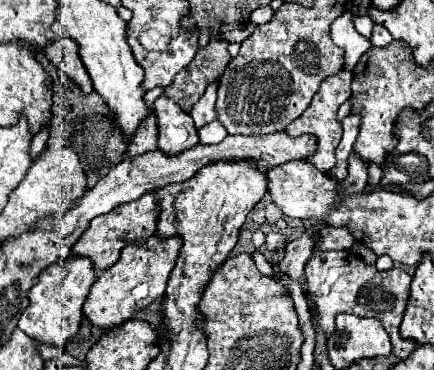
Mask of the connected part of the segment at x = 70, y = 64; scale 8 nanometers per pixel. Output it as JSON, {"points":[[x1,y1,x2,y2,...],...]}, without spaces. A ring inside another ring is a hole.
{"points":[[62,37,62,39,48,43,42,51,44,51,44,55,48,55,50,63,58,67,60,73,64,73,72,81,76,81,76,85,80,85,84,95,90,95,94,91,92,81,88,81,88,73,84,73,84,63,80,61,80,57,76,53,74,41,68,41,68,37]]}

